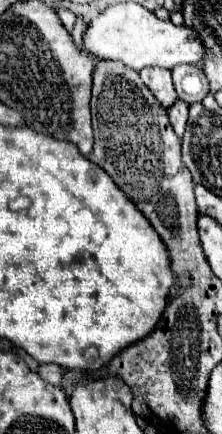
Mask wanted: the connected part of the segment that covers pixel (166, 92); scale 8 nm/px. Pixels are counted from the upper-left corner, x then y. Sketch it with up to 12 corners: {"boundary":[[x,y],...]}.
{"boundary":[[140,70],[140,78],[164,108],[178,100],[172,72]]}

